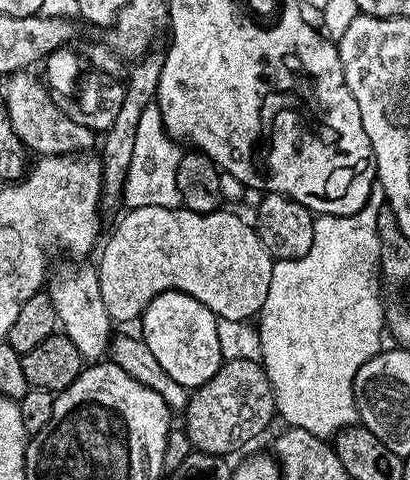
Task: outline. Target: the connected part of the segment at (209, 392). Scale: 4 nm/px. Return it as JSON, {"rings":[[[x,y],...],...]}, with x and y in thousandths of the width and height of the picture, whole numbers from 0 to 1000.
{"rings":[[[561,750],[539,756],[532,777],[512,785],[461,821],[459,846],[446,858],[446,896],[459,900],[463,919],[478,940],[500,940],[515,948],[563,950],[563,940],[602,927],[612,915],[624,915],[676,871],[673,829],[659,802],[659,785],[644,775],[641,763],[620,750]]]}

